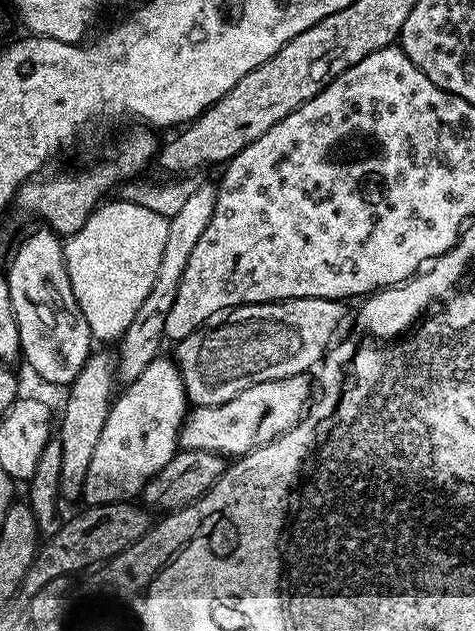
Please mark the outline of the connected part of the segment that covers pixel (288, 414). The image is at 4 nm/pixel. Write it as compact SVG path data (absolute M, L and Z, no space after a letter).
M305 374L258 382L230 398L230 402L205 408L193 407L180 427L179 447L183 451L218 452L225 458L247 456L255 448L276 440L306 415L306 409L314 396L314 380L310 377Z

